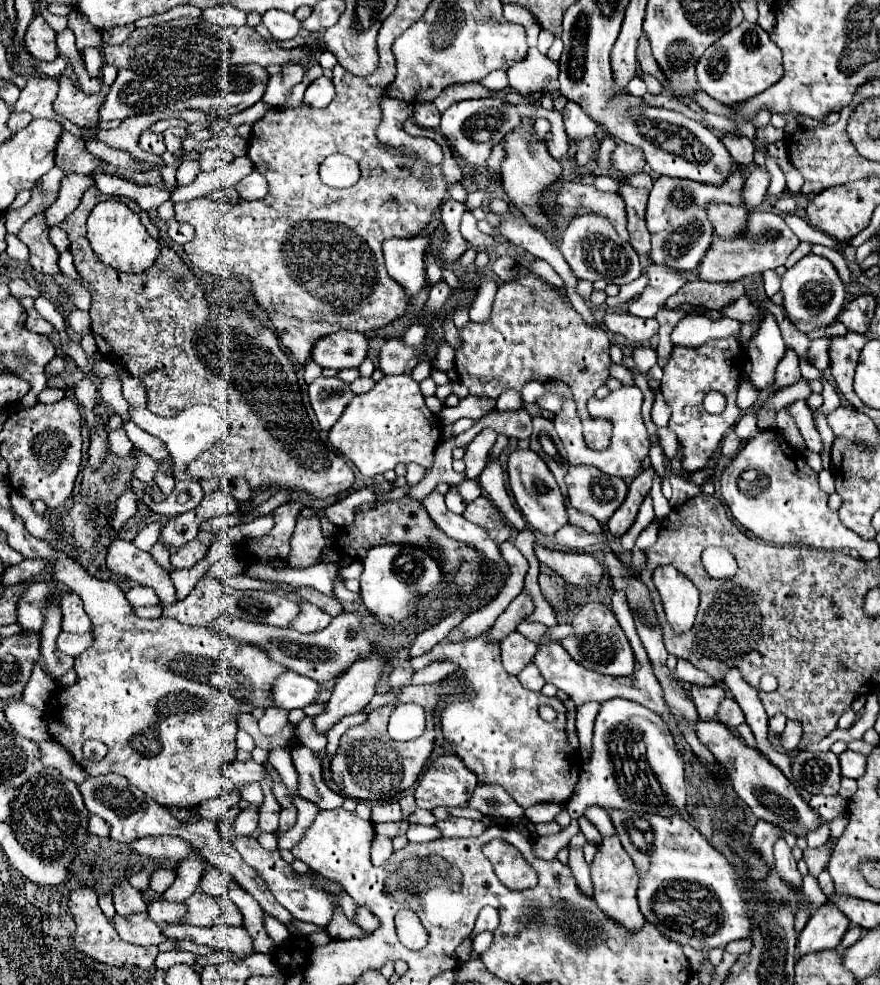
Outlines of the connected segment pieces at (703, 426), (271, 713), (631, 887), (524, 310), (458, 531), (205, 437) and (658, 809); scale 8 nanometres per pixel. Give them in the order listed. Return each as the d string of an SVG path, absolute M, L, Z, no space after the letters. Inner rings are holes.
M733 336L727 340L709 340L697 348L685 348L685 346L673 348L671 358L663 368L661 392L673 412L669 428L677 434L681 446L681 468L685 472L701 470L707 464L709 456L719 448L723 436L737 424L741 410L735 404L735 396L743 374L743 360L745 360L743 348ZM711 390L721 392L727 400L725 410L717 416L709 414L703 408L703 398Z
M271 708L271 710L265 710L263 718L259 720L259 730L261 730L265 736L273 736L273 734L277 734L285 724L287 724L287 710L283 710L283 708Z
M617 834L615 836L609 836L605 838L599 848L597 848L597 854L595 854L595 860L591 864L591 880L593 880L593 886L595 886L595 902L597 906L601 908L601 912L607 916L607 918L613 918L617 924L621 924L625 930L631 930L631 932L637 932L641 930L641 926L645 924L645 918L639 910L639 904L637 904L637 882L639 882L639 876L637 876L637 870L633 866L633 860L629 858L629 854L623 850Z
M527 274L523 282L501 284L489 322L469 322L461 330L461 338L463 346L455 352L455 370L471 394L499 398L503 390L521 390L529 380L563 380L573 392L577 390L576 405L585 444L591 450L605 450L609 446L613 426L603 418L593 418L587 411L587 400L609 380L611 342L603 328L587 326L569 300L561 298L541 278Z
M433 490L427 498L423 498L421 504L423 504L425 510L429 512L431 520L433 520L447 536L477 546L487 558L491 558L493 562L497 562L497 568L503 572L505 578L509 576L509 566L505 564L501 552L497 550L497 544L495 544L493 540L489 542L489 536L487 536L487 532L485 532L483 528L479 528L479 526L467 522L463 516L451 512L451 510L445 506L443 494L439 494L437 490Z
M197 404L197 406L189 406L185 408L181 414L173 416L173 418L163 418L163 416L155 416L151 414L147 408L133 408L131 406L131 418L133 422L157 436L165 446L167 450L171 452L173 456L173 462L175 462L175 478L177 480L197 480L193 478L189 472L187 472L187 466L189 466L189 454L191 452L203 452L207 448L213 446L215 438L227 438L227 418L223 417L221 412L211 406L205 406L205 404Z
M611 698L601 704L601 710L595 718L593 732L593 754L591 760L583 764L577 790L573 792L567 812L571 818L579 818L589 806L605 806L629 812L649 812L661 816L673 816L685 812L685 778L683 778L683 758L675 746L675 740L667 728L667 722L653 710L623 698Z

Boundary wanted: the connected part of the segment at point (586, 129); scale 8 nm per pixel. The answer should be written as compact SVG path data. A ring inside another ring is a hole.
M569 102L561 110L561 114L563 114L563 122L565 122L565 134L571 142L597 134L597 124L575 102Z

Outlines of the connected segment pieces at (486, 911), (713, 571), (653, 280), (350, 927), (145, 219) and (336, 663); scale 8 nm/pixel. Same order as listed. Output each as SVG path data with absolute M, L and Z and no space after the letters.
M485 906L481 912L479 912L479 918L475 922L475 928L473 928L473 936L479 934L481 930L495 930L499 926L499 916L497 916L497 910L491 908L491 906Z
M710 546L703 551L703 566L713 578L729 578L737 572L737 562L723 547Z
M651 264L643 272L649 276L649 284L637 300L629 302L627 308L629 308L631 316L653 318L657 314L657 310L665 304L665 300L687 282L687 276L679 270L659 266L659 264Z
M335 905L333 918L329 925L326 927L327 932L332 938L338 939L350 939L350 938L361 938L365 936L365 932L356 926L355 923L351 923L344 915L341 907Z
M117 198L117 200L121 200L121 202L129 202L131 204L131 210L135 210L139 216L141 216L141 222L145 224L145 228L147 228L147 232L153 236L153 238L157 238L157 240L161 240L161 236L159 236L159 228L153 224L153 220L149 218L149 214L147 212L143 212L133 200L129 200L129 198Z
M341 612L339 616L335 616L331 620L331 624L325 630L315 632L315 634L301 634L291 628L277 628L277 626L259 624L259 622L245 622L241 618L233 618L231 614L223 614L221 618L209 622L209 626L205 626L205 628L209 628L209 630L213 628L217 634L223 634L223 638L235 640L239 644L261 646L261 650L265 650L269 654L269 658L273 658L273 662L277 662L283 668L293 670L301 676L313 678L319 684L339 678L341 674L345 674L349 670L349 666L353 662L357 662L357 658L367 658L373 650L359 618L351 612Z

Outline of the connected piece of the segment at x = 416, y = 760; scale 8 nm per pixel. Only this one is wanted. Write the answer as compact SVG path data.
M449 676L443 682L429 684L429 686L403 688L401 702L409 702L411 698L417 696L417 702L421 702L423 708L427 710L427 730L421 738L415 738L411 742L393 742L387 734L387 720L389 720L391 710L395 708L393 704L387 704L387 706L373 710L365 724L349 728L341 736L339 750L335 752L335 756L331 760L331 776L333 776L333 782L339 786L339 790L343 790L343 794L349 798L383 802L383 800L391 800L397 794L411 788L415 784L417 776L421 774L425 762L429 760L431 750L433 750L433 740L435 740L433 716L435 716L437 702L441 696L449 696L449 694L469 694L469 692L465 690L465 684L457 676Z

